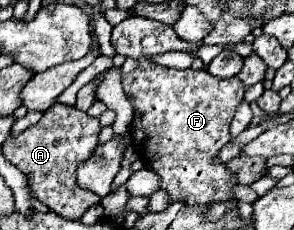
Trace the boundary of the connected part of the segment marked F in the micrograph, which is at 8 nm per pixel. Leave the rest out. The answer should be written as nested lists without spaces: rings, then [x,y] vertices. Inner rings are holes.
[[[139,58],[139,66],[121,78],[127,94],[135,98],[135,118],[131,122],[133,146],[145,160],[145,166],[159,174],[161,188],[171,194],[173,200],[185,204],[209,204],[229,200],[231,186],[235,186],[235,176],[227,170],[225,164],[217,162],[217,152],[223,144],[231,140],[229,124],[235,116],[235,108],[243,100],[245,86],[237,78],[217,78],[207,70],[177,70],[159,66],[149,58]]]

